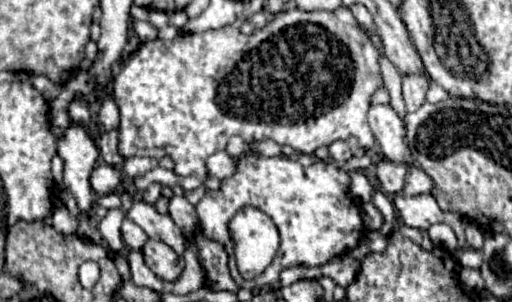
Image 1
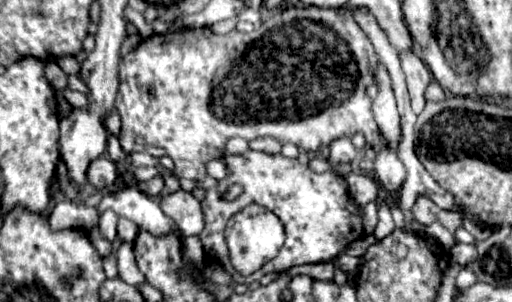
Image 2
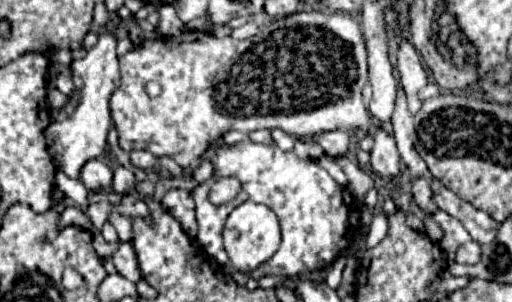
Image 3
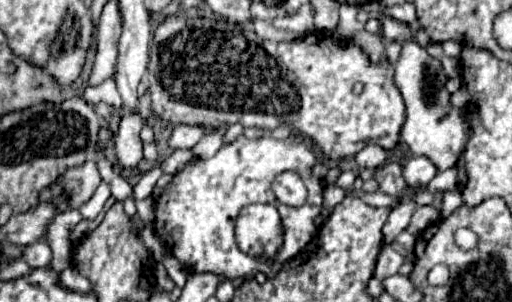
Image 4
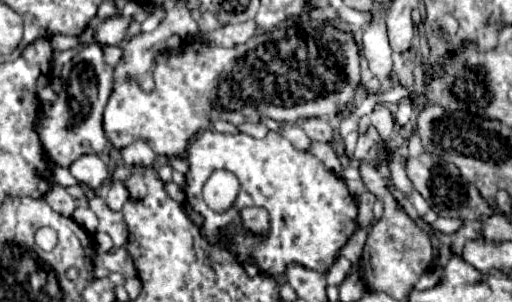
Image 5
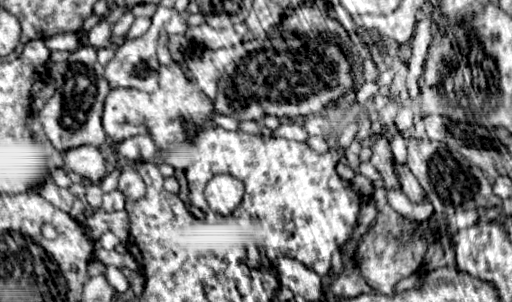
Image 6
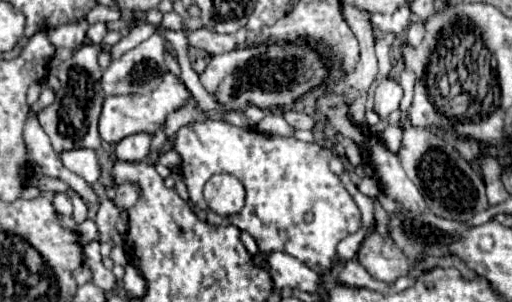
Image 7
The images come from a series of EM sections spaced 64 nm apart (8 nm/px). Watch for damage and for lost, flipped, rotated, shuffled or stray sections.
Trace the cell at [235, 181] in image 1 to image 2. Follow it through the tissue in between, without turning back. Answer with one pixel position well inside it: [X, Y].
[321, 220]

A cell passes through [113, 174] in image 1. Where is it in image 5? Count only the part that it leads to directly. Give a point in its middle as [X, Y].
[90, 169]

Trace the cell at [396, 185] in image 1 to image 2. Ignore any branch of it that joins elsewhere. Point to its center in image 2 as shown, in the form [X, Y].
[391, 172]

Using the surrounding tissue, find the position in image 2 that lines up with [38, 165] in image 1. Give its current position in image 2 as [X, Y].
[43, 157]

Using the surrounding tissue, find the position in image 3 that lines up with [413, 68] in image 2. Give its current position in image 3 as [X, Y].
[412, 70]

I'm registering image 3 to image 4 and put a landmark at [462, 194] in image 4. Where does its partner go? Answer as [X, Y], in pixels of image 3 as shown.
[49, 194]

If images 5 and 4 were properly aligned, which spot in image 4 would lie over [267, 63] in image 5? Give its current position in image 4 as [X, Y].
[244, 63]

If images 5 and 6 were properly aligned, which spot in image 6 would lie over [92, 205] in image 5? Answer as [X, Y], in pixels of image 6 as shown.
[92, 201]

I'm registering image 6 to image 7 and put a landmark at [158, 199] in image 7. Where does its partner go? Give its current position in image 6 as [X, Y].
[158, 197]

